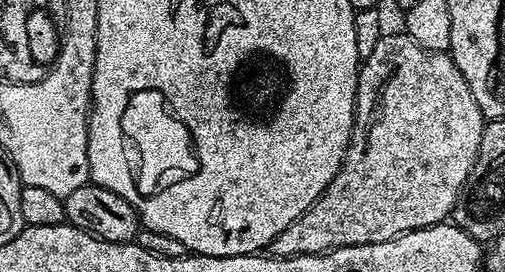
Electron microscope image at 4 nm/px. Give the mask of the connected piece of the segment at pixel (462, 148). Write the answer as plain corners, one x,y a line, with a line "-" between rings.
404,32
382,36
375,46
375,51
362,60
357,75
357,110
353,124
353,134
349,140
341,169
335,175
335,179
331,179
325,194
308,211
299,215
299,219
295,219
295,223
291,223
291,227
287,227
287,231
283,231
274,239
271,246
272,256
315,255
316,253
330,253
333,249
342,249
343,247
387,243
391,239
401,237
416,229
430,229
432,225
442,224
452,214
453,208
457,206
457,199
465,188
469,172
473,170
473,164
479,155
479,143
483,139
487,118
482,113
479,103
475,103
475,95
471,95
471,87
467,87
459,67
453,62
453,58
449,56
448,52
430,53
419,43
415,43
408,33

